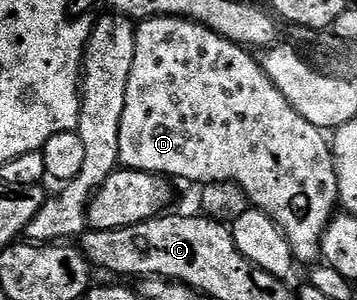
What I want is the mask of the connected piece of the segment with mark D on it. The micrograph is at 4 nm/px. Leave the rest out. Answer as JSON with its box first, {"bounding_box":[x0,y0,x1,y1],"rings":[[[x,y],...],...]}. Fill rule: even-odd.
{"bounding_box":[118,16,340,266],"rings":[[[155,16],[152,20],[143,21],[136,30],[134,66],[130,69],[130,82],[126,82],[126,110],[122,110],[118,148],[121,165],[139,172],[155,172],[157,176],[165,178],[177,176],[180,180],[189,180],[193,186],[226,182],[227,180],[234,181],[238,186],[242,186],[242,190],[248,196],[249,205],[262,209],[286,234],[297,261],[301,265],[312,266],[321,259],[320,243],[325,230],[328,229],[329,222],[333,216],[337,215],[340,203],[336,159],[332,157],[332,145],[329,137],[321,129],[306,122],[306,118],[302,118],[302,114],[298,114],[298,110],[294,110],[294,106],[290,106],[290,102],[286,102],[286,98],[282,98],[282,90],[278,90],[278,86],[274,86],[274,82],[270,82],[259,59],[249,49],[242,48],[240,45],[214,34],[214,30],[193,20],[183,20],[177,16]]]}

